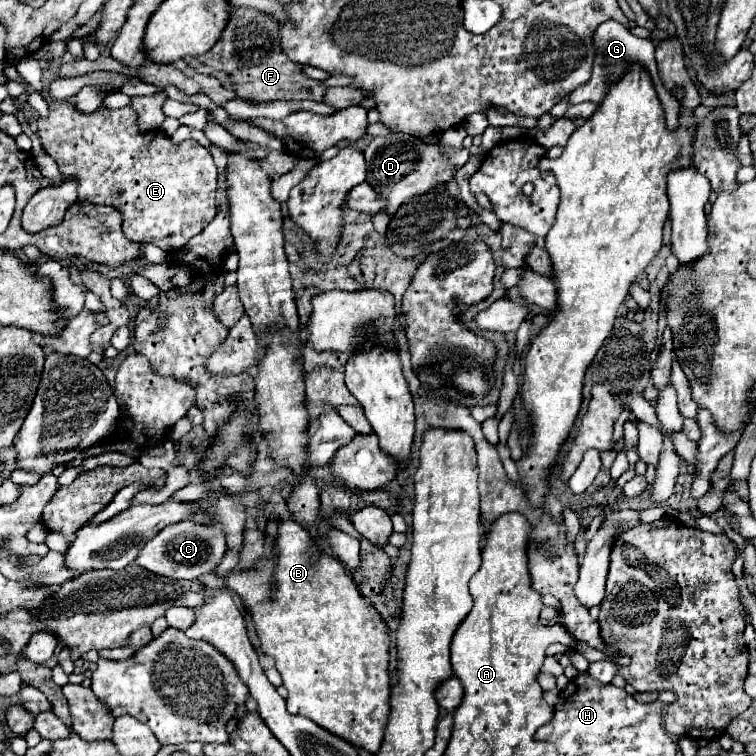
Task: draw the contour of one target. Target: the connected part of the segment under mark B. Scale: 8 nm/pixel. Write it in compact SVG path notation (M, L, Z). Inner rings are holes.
M278 520L270 556L258 558L248 570L232 572L226 582L244 602L246 618L254 624L260 640L258 648L276 660L276 670L288 690L288 712L308 716L328 732L344 736L350 744L362 746L372 754L378 752L390 716L390 636L382 616L364 604L342 562L322 552L296 520ZM272 576L276 576L276 582L270 580Z

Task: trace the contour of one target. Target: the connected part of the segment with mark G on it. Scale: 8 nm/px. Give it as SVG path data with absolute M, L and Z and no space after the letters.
M606 20L594 32L594 50L596 50L596 58L594 58L592 76L590 76L590 80L586 84L582 84L580 88L576 88L570 94L570 104L580 104L580 102L586 102L586 100L600 104L604 100L604 96L608 94L608 90L612 88L612 84L616 84L632 64L640 64L648 72L648 76L652 78L652 84L654 84L654 88L658 92L658 98L660 98L664 114L666 114L666 128L676 130L680 126L680 102L664 88L664 84L662 84L660 76L658 76L656 58L654 58L656 46L652 44L652 40L644 40L644 38L634 36L630 32L630 28L626 28L624 24L620 24L616 20Z

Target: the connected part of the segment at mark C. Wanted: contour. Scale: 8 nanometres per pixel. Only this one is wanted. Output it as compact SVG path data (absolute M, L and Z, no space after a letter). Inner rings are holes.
M182 520L180 524L170 524L160 530L136 556L136 564L146 568L152 574L172 578L172 580L196 580L200 574L212 572L224 554L226 542L224 534L216 528L206 528L200 524L192 524L190 520Z

